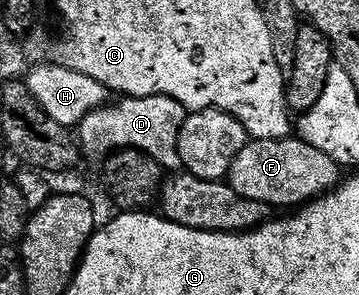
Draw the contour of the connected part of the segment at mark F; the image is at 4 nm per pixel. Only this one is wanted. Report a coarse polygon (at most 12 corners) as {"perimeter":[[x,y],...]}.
{"perimeter":[[301,139],[249,140],[226,178],[269,207],[303,207],[342,166]]}

